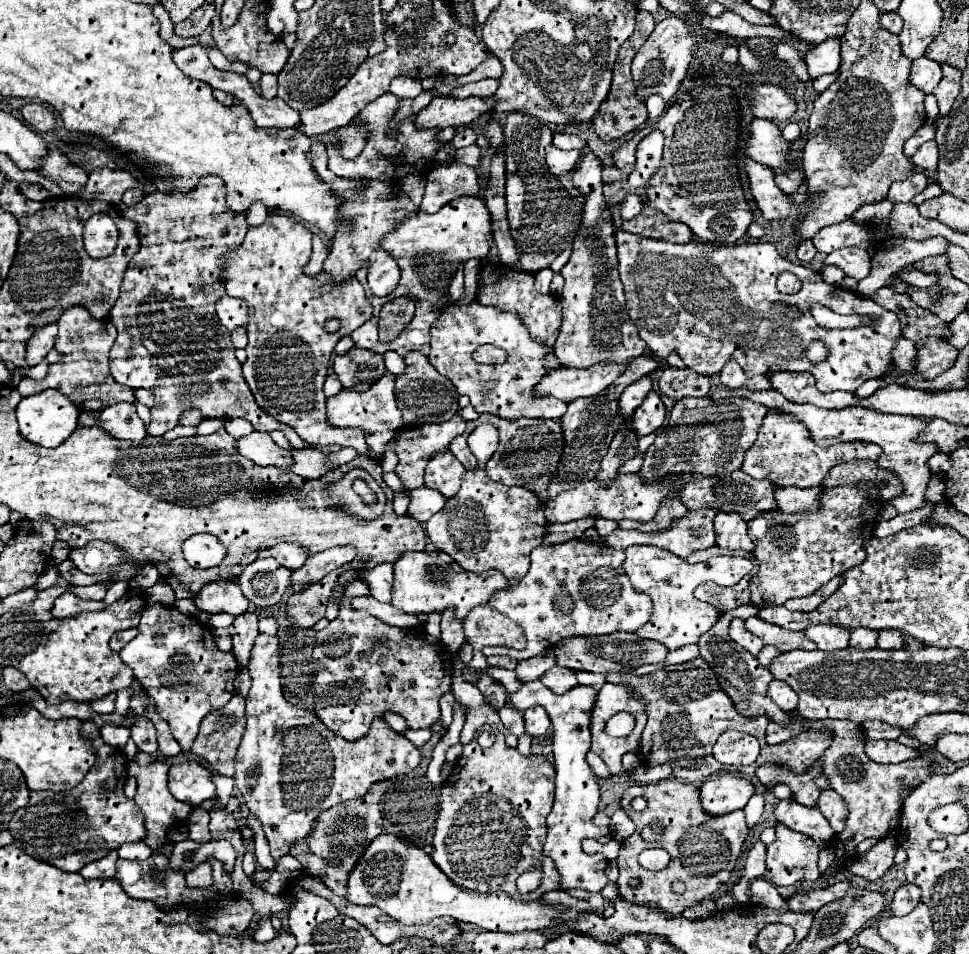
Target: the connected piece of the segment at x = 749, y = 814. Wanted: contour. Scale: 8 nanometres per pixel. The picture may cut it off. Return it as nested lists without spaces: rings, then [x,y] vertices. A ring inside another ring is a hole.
[[[755,794],[755,796],[749,800],[749,804],[743,808],[743,810],[745,810],[746,823],[750,829],[754,827],[761,818],[763,806],[765,806],[765,794]]]

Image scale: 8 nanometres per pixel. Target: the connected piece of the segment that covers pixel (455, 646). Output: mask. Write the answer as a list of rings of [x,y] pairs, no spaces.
[[[445,610],[443,612],[443,620],[441,620],[441,642],[453,654],[457,654],[459,652],[459,646],[463,646],[463,642],[465,642],[463,622],[459,622],[453,616],[453,610]]]

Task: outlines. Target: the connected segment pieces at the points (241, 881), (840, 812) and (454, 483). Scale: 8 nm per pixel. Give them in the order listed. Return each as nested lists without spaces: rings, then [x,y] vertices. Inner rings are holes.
[[[237,860],[237,864],[235,864],[231,880],[233,880],[233,890],[239,892],[239,896],[243,896],[245,900],[249,900],[253,904],[255,912],[257,912],[255,918],[251,920],[251,926],[249,926],[247,934],[251,934],[251,936],[255,934],[261,916],[271,918],[273,914],[291,910],[291,902],[287,902],[287,896],[273,896],[273,894],[263,892],[259,886],[251,884],[251,880],[247,880],[247,876],[245,876],[245,872],[241,868],[241,860]]]
[[[825,788],[823,796],[821,796],[819,802],[817,802],[817,808],[823,812],[823,816],[829,820],[831,828],[833,828],[837,834],[845,828],[845,820],[847,820],[847,806],[845,806],[843,798],[841,798],[837,792]]]
[[[447,450],[445,454],[435,454],[431,462],[425,468],[425,486],[431,490],[439,490],[445,498],[451,498],[459,492],[461,476],[465,468],[457,462],[455,468],[455,456]]]

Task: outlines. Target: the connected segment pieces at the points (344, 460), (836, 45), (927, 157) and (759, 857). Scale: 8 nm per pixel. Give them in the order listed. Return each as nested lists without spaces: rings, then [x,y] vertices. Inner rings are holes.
[[[341,448],[339,452],[331,452],[329,454],[329,462],[339,462],[339,464],[349,464],[353,462],[353,458],[357,458],[357,450],[355,448]]]
[[[829,38],[827,42],[813,46],[805,56],[811,78],[819,78],[823,74],[835,72],[839,68],[839,60],[841,60],[839,50],[841,50],[841,40],[837,40],[837,38]]]
[[[931,140],[931,142],[925,142],[917,154],[911,158],[911,162],[921,168],[921,170],[937,170],[937,162],[939,162],[939,152],[937,152],[937,142]]]
[[[757,840],[757,842],[751,846],[749,856],[747,856],[747,864],[745,864],[745,868],[743,868],[743,878],[741,878],[741,880],[751,882],[751,880],[763,876],[763,872],[765,872],[765,852],[767,852],[767,850],[765,850],[765,844],[763,844],[761,840]]]

